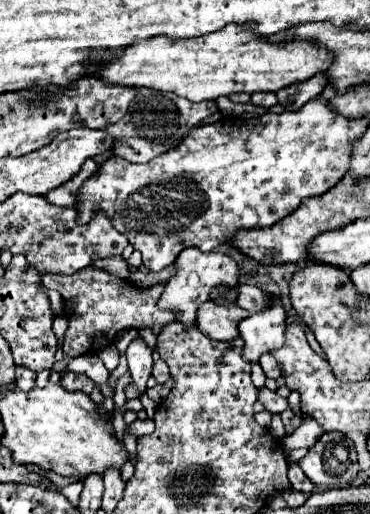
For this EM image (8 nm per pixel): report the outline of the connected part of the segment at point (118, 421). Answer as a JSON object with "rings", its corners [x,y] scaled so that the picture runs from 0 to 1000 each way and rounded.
{"rings":[[[335,786],[322,800],[314,800],[305,804],[305,819],[303,827],[308,831],[308,837],[314,839],[314,850],[322,858],[332,858],[332,846],[338,842],[341,835],[341,823],[335,819],[335,804],[343,800],[343,790]]]}

